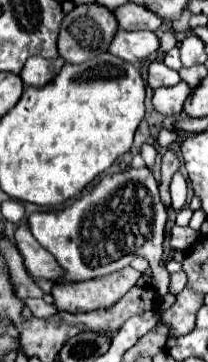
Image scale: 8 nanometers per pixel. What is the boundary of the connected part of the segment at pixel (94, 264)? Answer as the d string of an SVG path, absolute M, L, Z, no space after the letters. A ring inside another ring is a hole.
M127 169L123 173L103 177L89 193L85 193L79 201L59 211L51 213L33 213L27 217L29 231L45 247L61 265L63 277L55 279L53 283L77 283L87 281L103 275L111 275L123 267L127 267L135 257L145 257L151 267L161 265L163 257L163 241L165 241L165 227L167 227L167 209L159 199L159 187L153 173L143 169Z

